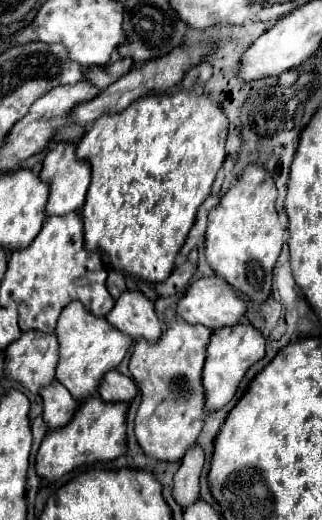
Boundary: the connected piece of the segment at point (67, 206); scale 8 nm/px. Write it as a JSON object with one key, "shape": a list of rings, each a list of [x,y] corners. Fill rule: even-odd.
{"shape":[[[57,142],[55,148],[49,150],[49,154],[45,156],[43,170],[41,170],[39,176],[51,184],[49,202],[47,202],[47,214],[63,216],[63,214],[81,210],[81,206],[85,202],[85,192],[87,192],[89,182],[91,182],[91,166],[89,166],[87,160],[77,158],[75,144],[71,144],[71,142]]]}

